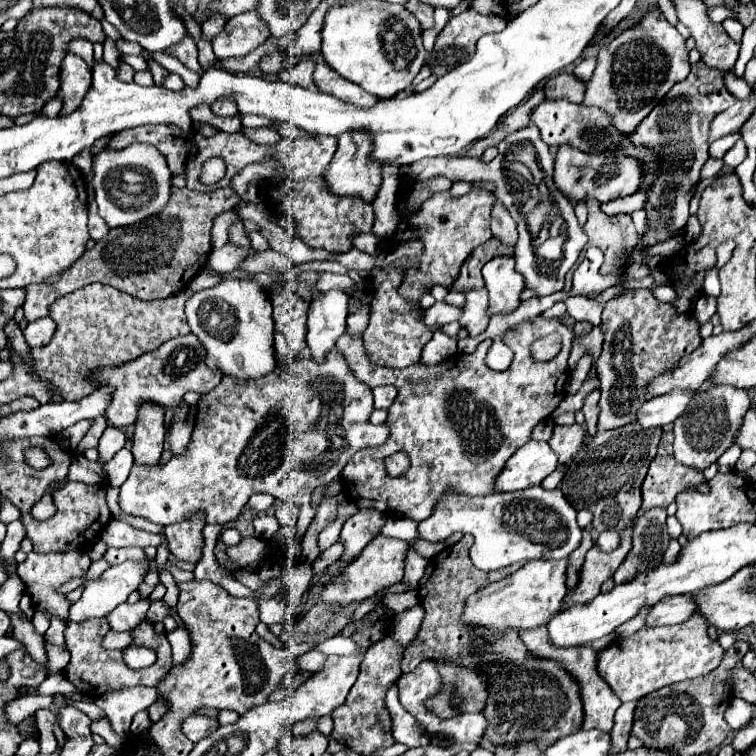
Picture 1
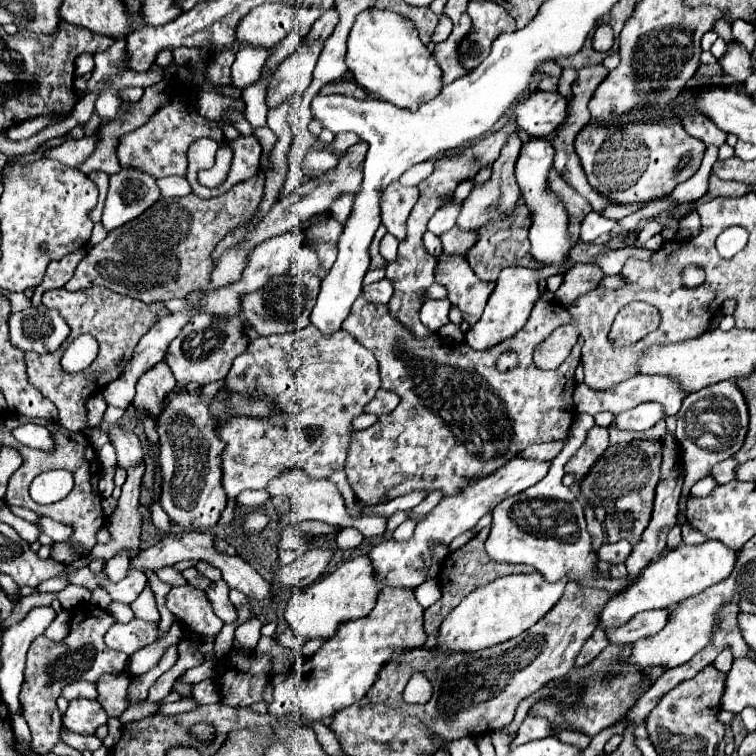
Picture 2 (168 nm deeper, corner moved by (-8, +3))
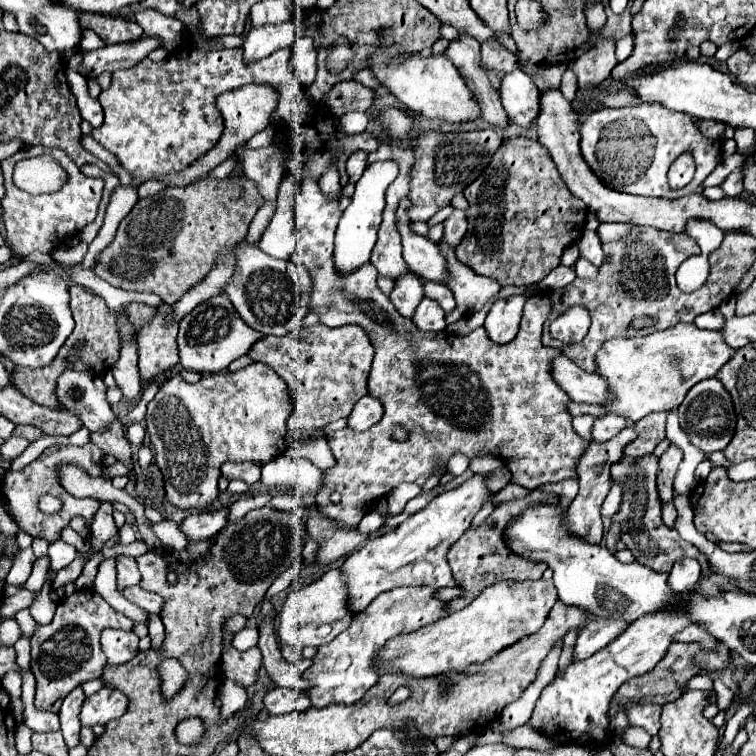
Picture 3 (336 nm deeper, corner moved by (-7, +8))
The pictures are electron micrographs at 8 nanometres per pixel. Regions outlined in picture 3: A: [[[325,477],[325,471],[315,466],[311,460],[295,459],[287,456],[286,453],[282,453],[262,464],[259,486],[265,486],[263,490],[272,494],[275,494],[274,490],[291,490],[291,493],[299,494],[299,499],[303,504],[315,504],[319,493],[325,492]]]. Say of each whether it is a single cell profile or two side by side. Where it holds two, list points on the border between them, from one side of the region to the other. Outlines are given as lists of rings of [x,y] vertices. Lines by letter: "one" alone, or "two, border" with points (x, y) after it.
A: one

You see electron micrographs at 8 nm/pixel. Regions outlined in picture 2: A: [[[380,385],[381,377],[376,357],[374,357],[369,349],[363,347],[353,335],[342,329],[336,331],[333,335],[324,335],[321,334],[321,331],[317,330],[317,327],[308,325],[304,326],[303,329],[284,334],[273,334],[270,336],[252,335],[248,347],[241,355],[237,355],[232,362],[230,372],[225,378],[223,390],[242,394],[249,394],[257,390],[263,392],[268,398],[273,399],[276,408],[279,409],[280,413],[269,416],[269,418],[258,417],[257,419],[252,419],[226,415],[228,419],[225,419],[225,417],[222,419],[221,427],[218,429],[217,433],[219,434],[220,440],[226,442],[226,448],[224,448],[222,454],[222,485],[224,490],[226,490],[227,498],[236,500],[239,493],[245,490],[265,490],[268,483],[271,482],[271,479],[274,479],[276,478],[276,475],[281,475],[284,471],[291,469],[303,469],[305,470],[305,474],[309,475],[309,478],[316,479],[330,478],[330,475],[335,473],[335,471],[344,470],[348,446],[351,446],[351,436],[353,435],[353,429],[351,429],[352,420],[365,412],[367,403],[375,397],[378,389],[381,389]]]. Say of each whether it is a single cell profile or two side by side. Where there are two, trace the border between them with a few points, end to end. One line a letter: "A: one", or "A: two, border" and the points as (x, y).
A: one

